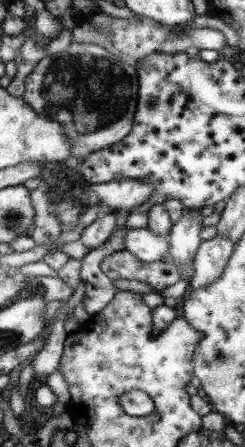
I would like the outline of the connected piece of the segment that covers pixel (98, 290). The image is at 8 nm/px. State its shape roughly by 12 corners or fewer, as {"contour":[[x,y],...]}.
{"contour":[[125,224],[87,251],[79,271],[81,304],[89,317],[117,292],[100,271],[103,257],[124,249]]}

